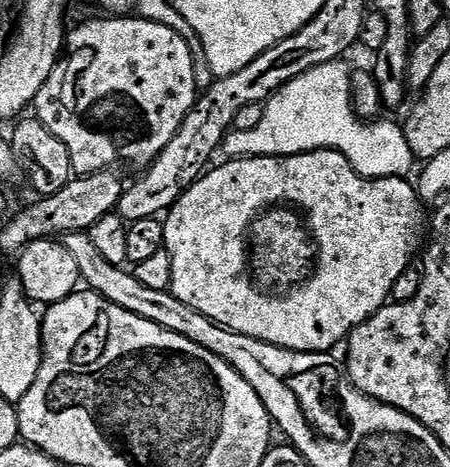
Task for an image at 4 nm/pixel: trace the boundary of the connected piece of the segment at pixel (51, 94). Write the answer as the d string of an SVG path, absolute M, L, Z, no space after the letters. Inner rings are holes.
M101 18L89 20L67 36L67 51L53 68L51 78L39 90L35 101L36 119L42 120L67 146L71 166L77 176L90 176L112 169L122 160L125 164L148 166L175 138L179 126L197 104L197 68L189 44L173 28L157 20Z

